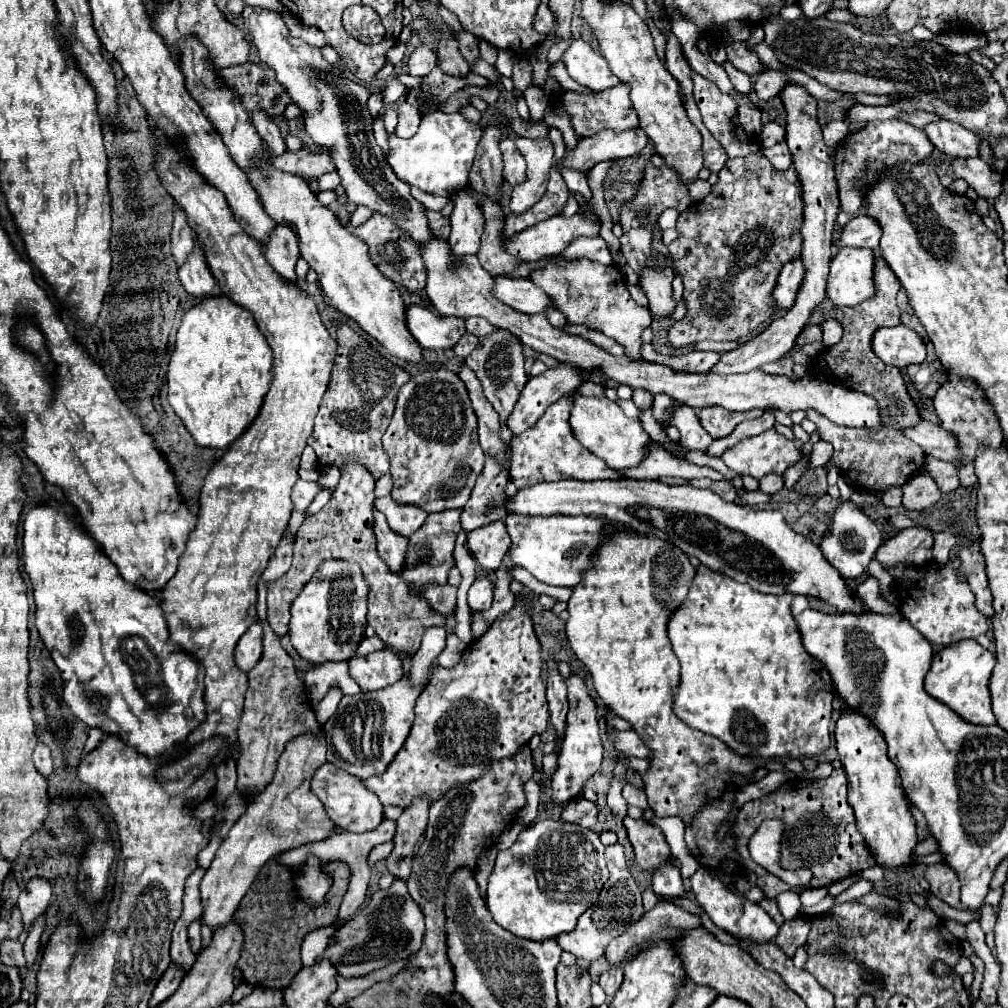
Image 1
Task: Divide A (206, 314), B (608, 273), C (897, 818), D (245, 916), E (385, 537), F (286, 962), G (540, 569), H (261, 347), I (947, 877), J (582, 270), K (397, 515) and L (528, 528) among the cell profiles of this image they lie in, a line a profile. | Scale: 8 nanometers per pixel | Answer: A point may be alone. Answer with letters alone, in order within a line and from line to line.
A H
B J
C
D F
E
G L
I
K

